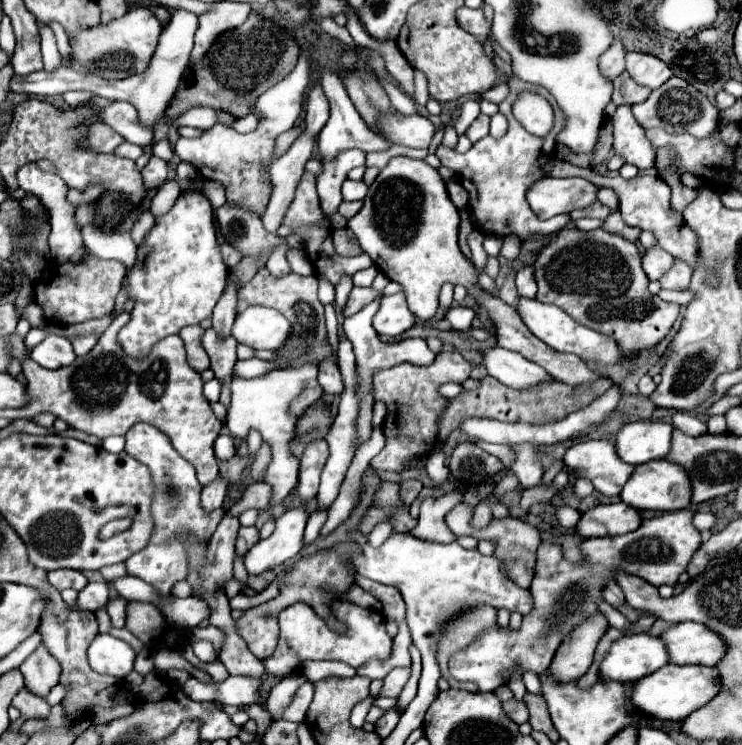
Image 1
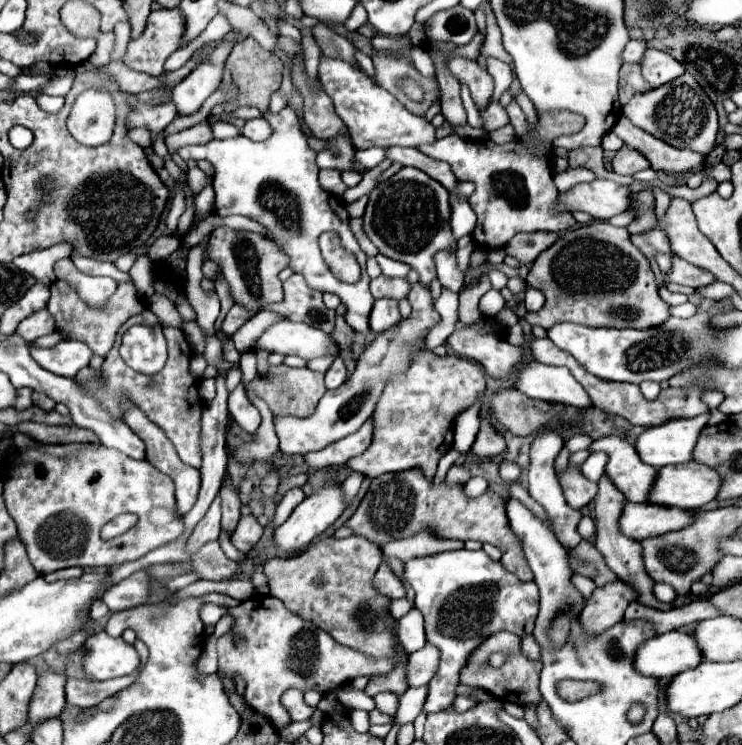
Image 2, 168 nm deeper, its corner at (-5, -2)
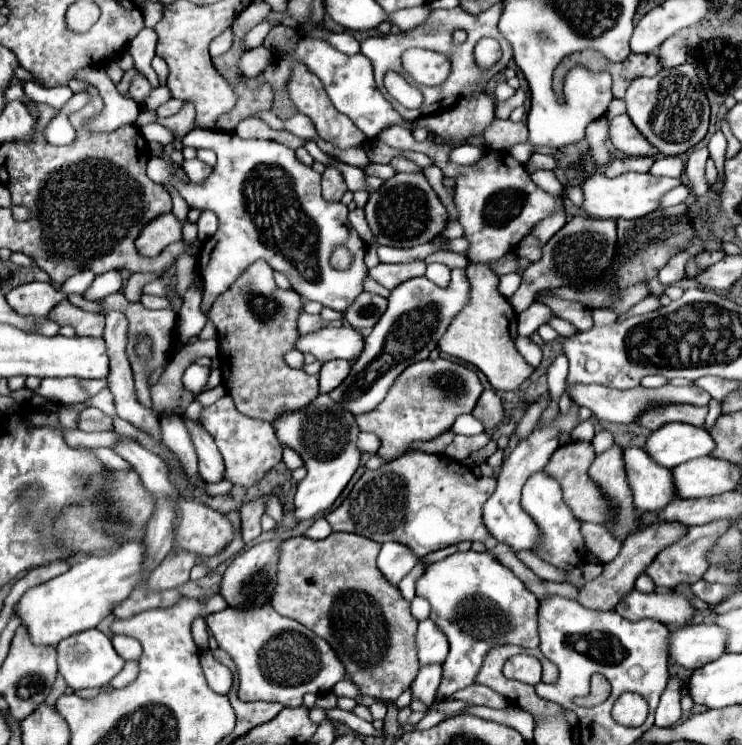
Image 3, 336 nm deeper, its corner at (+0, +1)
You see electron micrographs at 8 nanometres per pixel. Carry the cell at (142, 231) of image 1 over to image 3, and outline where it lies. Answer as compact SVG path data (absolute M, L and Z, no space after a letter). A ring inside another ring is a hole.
M110 270L106 274L100 274L94 278L94 282L90 284L90 288L82 294L84 300L98 300L98 298L104 298L108 294L114 294L118 292L122 286L122 276L118 270Z

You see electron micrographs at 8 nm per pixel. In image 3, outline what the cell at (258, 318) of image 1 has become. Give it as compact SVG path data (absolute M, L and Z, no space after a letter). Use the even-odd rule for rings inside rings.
M340 326L340 328L322 328L318 332L312 332L308 336L298 338L298 350L310 352L318 358L318 362L328 362L336 358L354 360L358 354L362 354L364 336L354 330L352 326Z

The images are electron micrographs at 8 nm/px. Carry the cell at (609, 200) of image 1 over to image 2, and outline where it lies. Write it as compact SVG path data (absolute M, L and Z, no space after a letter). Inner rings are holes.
M643 190L631 195L629 211L635 213L635 219L627 225L629 233L645 233L655 227L655 198L650 191Z

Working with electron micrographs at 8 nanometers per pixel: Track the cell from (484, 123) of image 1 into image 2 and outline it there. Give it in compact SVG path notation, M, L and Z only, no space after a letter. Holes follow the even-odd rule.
M489 103L483 111L481 111L481 117L483 117L483 129L487 131L487 133L491 133L491 131L495 131L495 129L499 129L499 127L503 127L503 125L507 125L509 123L509 117L507 117L507 113L505 113L505 109L499 105L499 103Z

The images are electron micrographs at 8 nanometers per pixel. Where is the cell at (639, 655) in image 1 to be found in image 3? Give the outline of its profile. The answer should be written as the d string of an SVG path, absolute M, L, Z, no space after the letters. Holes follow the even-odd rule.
M688 624L670 634L670 658L682 668L700 668L726 652L726 630L716 624Z

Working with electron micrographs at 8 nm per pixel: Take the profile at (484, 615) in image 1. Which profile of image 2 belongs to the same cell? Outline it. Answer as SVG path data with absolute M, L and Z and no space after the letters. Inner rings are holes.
M503 631L503 633L495 633L495 637L487 637L487 641L483 641L483 645L479 645L479 649L475 649L475 653L471 653L467 665L461 669L459 683L467 685L467 687L479 687L497 699L505 699L505 701L513 701L513 703L521 705L525 709L525 721L531 727L535 727L535 723L537 723L535 707L541 701L539 671L541 671L541 663L529 661L521 655L519 637ZM495 651L509 651L509 661L505 661L505 665L498 668L489 665L489 655Z

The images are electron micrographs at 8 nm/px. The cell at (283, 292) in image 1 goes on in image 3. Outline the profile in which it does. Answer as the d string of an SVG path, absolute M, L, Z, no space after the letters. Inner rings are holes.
M302 314L298 320L298 330L300 330L300 334L310 334L310 332L316 332L316 330L320 330L324 326L332 326L332 324L338 324L338 322L324 322L320 316Z

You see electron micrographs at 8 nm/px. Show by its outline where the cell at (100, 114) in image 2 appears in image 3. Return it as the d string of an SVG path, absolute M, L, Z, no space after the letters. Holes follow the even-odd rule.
M90 66L90 68L84 68L76 74L76 78L80 80L88 80L92 86L98 88L102 100L104 100L104 110L98 118L86 122L86 128L92 130L92 132L112 132L112 130L118 130L120 126L136 126L136 118L140 114L140 106L118 94L116 86L112 84L112 80L106 76L106 72L102 68L96 68L96 66Z

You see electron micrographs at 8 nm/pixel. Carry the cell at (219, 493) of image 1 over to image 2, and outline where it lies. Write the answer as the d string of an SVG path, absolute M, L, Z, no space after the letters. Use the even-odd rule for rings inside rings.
M215 497L209 511L207 511L207 515L197 523L193 535L191 535L189 543L187 543L187 551L195 551L203 543L207 543L211 539L217 539L219 531L221 531L219 523L221 523L221 497Z

